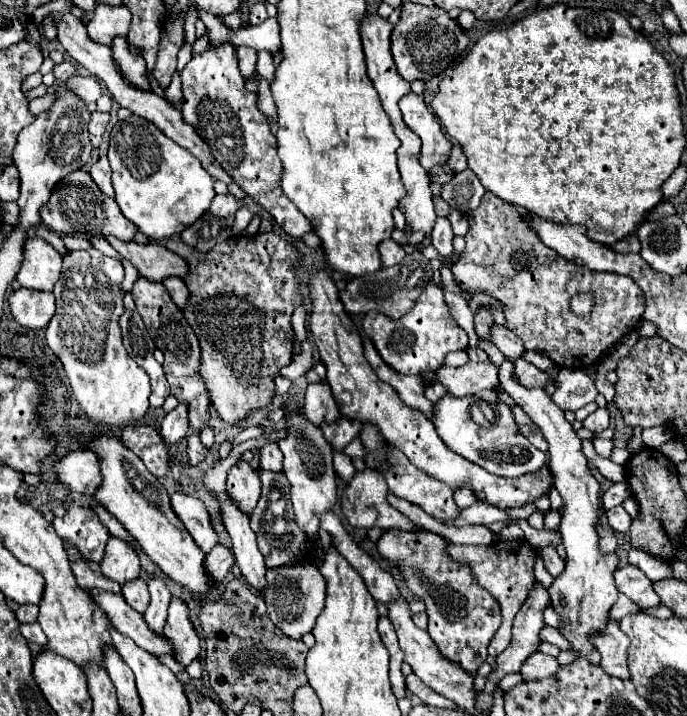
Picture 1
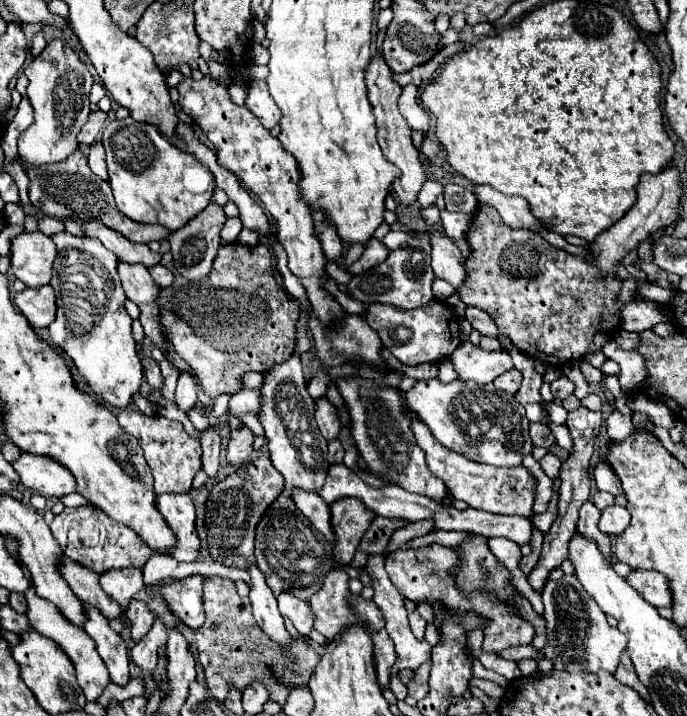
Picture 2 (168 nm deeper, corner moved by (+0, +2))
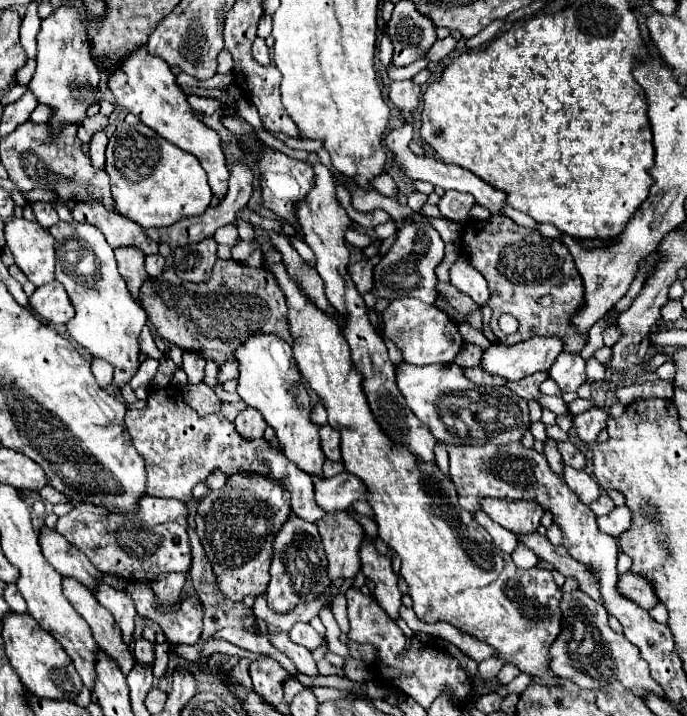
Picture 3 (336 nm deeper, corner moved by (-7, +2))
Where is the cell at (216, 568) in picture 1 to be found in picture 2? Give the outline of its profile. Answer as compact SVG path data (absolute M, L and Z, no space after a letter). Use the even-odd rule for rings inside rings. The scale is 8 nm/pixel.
M191 575L185 579L175 579L169 585L161 587L161 597L167 601L169 609L187 623L189 627L197 629L205 621L203 601L201 601L201 589L203 589L205 577L203 575Z

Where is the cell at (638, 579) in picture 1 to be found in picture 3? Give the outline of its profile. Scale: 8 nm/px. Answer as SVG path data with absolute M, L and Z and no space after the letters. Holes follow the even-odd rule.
M564 465L562 477L564 477L564 481L568 483L568 487L570 487L570 489L580 497L580 501L586 503L586 505L590 505L592 501L596 501L596 497L600 495L598 483L596 483L590 475L586 475L584 471L578 471L578 469L572 469L572 467Z

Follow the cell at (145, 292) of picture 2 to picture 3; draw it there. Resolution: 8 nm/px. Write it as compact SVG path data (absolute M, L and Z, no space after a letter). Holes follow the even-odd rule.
M120 247L114 249L114 255L118 261L118 271L128 285L128 291L132 293L132 297L138 297L142 283L148 279L148 273L144 271L144 253L140 253L140 249L136 247Z

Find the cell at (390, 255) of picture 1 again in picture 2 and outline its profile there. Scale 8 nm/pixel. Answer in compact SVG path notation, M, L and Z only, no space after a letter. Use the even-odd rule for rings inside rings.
M373 239L365 245L365 253L359 257L357 263L353 263L347 271L357 275L357 273L363 273L367 269L371 269L373 265L379 265L381 261L385 261L385 257L389 257L389 249L379 241L379 239Z

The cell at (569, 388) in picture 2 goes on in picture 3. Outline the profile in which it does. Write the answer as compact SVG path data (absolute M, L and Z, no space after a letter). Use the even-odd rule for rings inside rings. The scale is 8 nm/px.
M560 353L550 369L550 377L562 391L576 391L582 383L586 383L584 359L578 353Z

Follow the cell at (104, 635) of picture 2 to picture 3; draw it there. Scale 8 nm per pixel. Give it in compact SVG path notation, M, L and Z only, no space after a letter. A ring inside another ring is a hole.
M62 577L62 585L64 585L64 595L72 603L72 607L90 625L92 637L98 643L98 647L104 649L112 659L116 659L122 673L128 675L136 661L132 657L130 647L122 641L120 629L116 627L116 623L114 623L112 615L108 613L108 609L104 609L96 601L92 591L86 589L84 585L80 585L80 581L76 581L74 577Z

